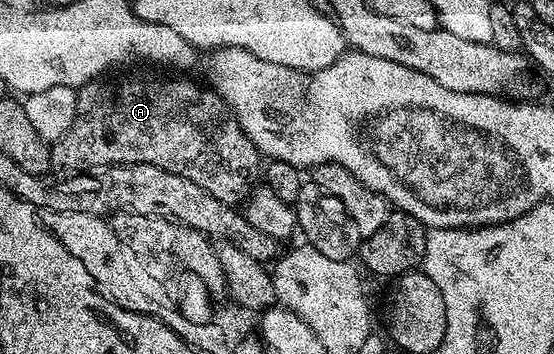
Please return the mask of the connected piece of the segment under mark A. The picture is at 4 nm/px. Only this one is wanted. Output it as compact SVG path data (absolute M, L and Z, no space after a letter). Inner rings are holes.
M177 73L166 75L169 76L162 83L152 83L149 79L143 80L142 83L105 83L106 81L86 83L77 92L77 116L71 125L71 129L67 129L67 133L60 141L52 144L52 166L54 168L62 167L65 170L62 172L65 173L88 173L94 169L112 167L123 163L159 165L159 169L167 169L167 173L179 173L179 177L187 177L187 181L195 181L195 185L200 185L202 189L207 189L207 193L211 193L211 197L219 197L219 201L234 205L240 204L252 192L255 184L258 182L259 172L263 167L263 156L261 152L258 151L257 146L247 137L247 133L243 133L243 129L231 109L217 96L216 91L212 87L208 85L202 85L200 87L195 80L185 79L189 77L182 77Z

